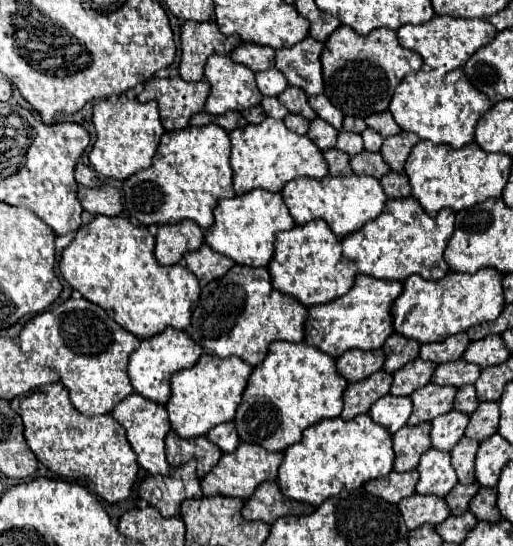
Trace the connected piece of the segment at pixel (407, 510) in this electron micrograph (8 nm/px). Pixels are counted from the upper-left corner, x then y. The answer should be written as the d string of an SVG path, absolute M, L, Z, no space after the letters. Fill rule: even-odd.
M414 494L410 498L400 500L398 510L402 512L402 518L404 518L408 530L414 530L424 524L436 526L450 516L444 498L438 498L438 496Z

